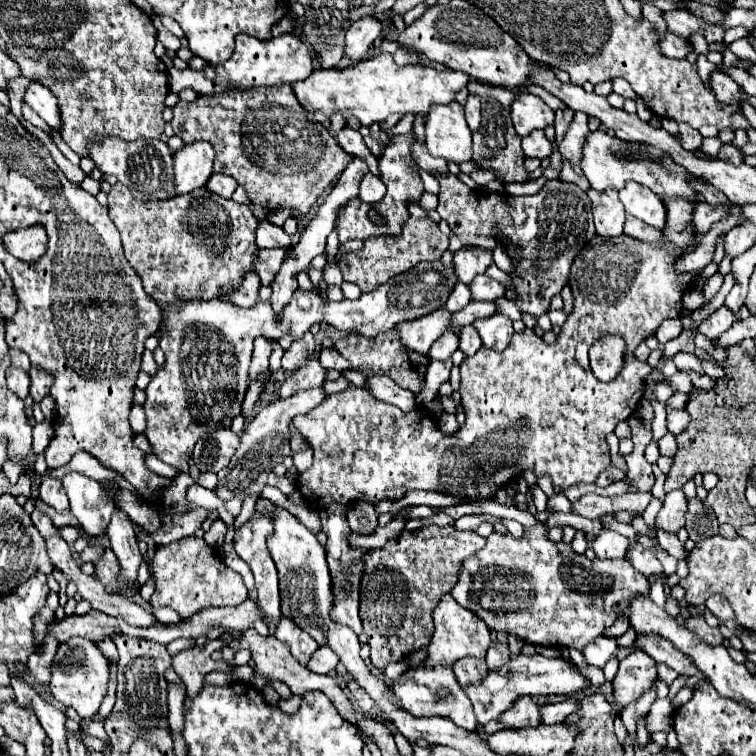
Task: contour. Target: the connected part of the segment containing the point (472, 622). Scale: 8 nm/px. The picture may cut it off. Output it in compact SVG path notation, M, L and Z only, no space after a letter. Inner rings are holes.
M446 595L438 601L438 605L434 607L434 625L436 631L432 635L430 645L426 647L428 653L428 661L426 667L436 667L436 665L454 665L458 659L462 657L476 657L476 659L484 659L486 649L490 645L490 629L486 627L486 623L482 619L476 617L476 613L470 613L468 609L460 607L452 595Z

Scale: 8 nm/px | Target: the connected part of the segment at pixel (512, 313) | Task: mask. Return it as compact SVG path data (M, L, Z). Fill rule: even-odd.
M502 297L496 300L498 307L498 313L506 315L512 321L521 320L522 312L519 307L512 301L509 301L506 297Z

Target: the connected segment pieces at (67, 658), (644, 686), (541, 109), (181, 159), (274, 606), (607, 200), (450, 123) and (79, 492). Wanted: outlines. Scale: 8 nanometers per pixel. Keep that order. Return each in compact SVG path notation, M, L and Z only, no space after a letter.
M74 637L58 647L50 681L50 691L54 699L64 703L66 707L72 707L82 719L92 719L100 709L102 699L106 697L108 683L110 683L110 661L92 641Z
M632 651L626 659L620 661L618 673L612 681L616 705L626 707L636 701L644 691L652 687L656 679L656 663L652 657L646 657L642 651Z
M520 93L514 99L510 105L510 117L520 137L530 135L534 129L546 129L550 123L554 123L554 111L540 97L530 93Z
M198 141L198 145L184 145L184 149L174 155L174 191L172 195L192 193L206 185L212 175L214 147L206 145L206 141Z
M254 511L250 521L244 523L240 529L236 529L236 537L234 537L236 553L250 565L250 569L254 573L256 589L258 589L258 608L267 623L282 615L280 595L278 595L278 571L276 571L272 555L266 547L266 539L272 533L274 533L274 525L272 525L270 513L268 511Z
M590 189L588 197L592 201L596 233L600 237L618 237L624 227L624 205L618 199L618 191L606 189L606 193L598 193Z
M456 101L434 105L426 115L426 147L434 157L464 163L470 161L472 133L464 119L464 107Z
M74 471L62 479L62 485L70 499L70 511L82 529L90 537L104 535L116 505L114 497L110 497L108 491L94 479Z

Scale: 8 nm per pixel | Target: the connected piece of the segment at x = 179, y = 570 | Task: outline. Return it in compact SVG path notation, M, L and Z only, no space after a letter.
M194 535L158 547L152 559L150 573L156 583L154 595L150 597L150 605L172 607L182 619L188 619L208 607L240 605L248 599L248 589L242 577L230 567L226 567L218 549L210 547L204 539L198 539Z

